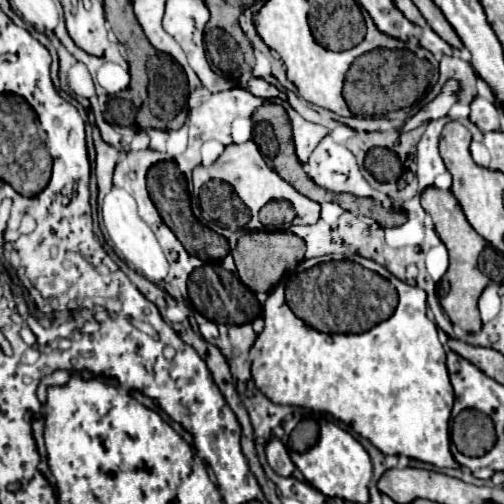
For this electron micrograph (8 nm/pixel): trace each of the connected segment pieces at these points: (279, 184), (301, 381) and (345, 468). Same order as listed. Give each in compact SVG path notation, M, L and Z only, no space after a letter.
M253 141L241 143L241 145L227 145L225 151L221 153L221 157L207 169L209 179L221 179L225 183L229 183L235 193L243 199L243 203L251 209L253 219L257 217L259 209L275 199L285 199L289 203L293 203L297 217L293 219L293 225L313 225L319 219L319 203L307 199L305 195L297 193L287 181L283 181L273 169L267 167L267 163L263 161L263 155L259 151L259 147Z
M281 280L269 293L263 309L265 329L257 335L251 349L251 373L257 389L273 403L307 407L351 425L385 455L405 455L435 467L457 467L449 441L453 387L445 367L445 351L437 337L437 325L427 319L425 291L401 281L401 285L397 285L398 304L393 317L365 333L327 335L311 329L293 315L285 300L285 284L286 281Z
M321 421L321 433L315 447L305 453L291 453L295 467L305 475L307 483L327 497L341 497L351 503L369 503L369 481L371 481L371 459L361 443L331 421Z

